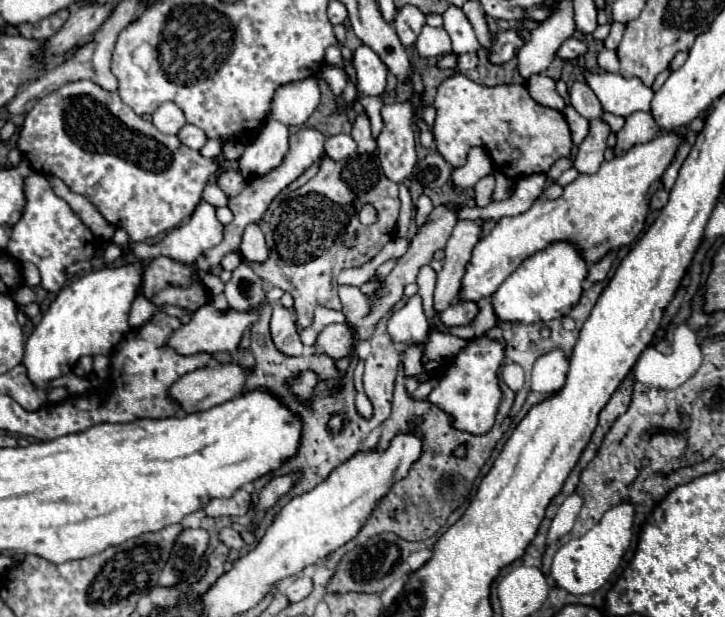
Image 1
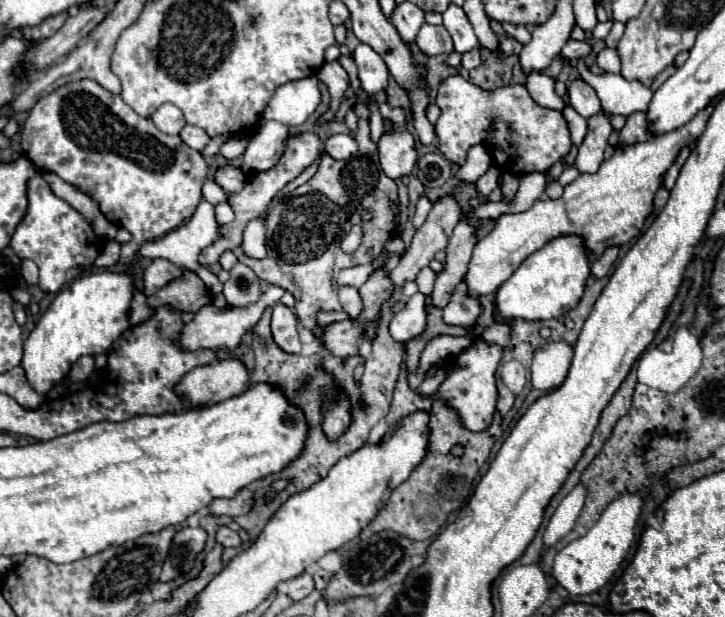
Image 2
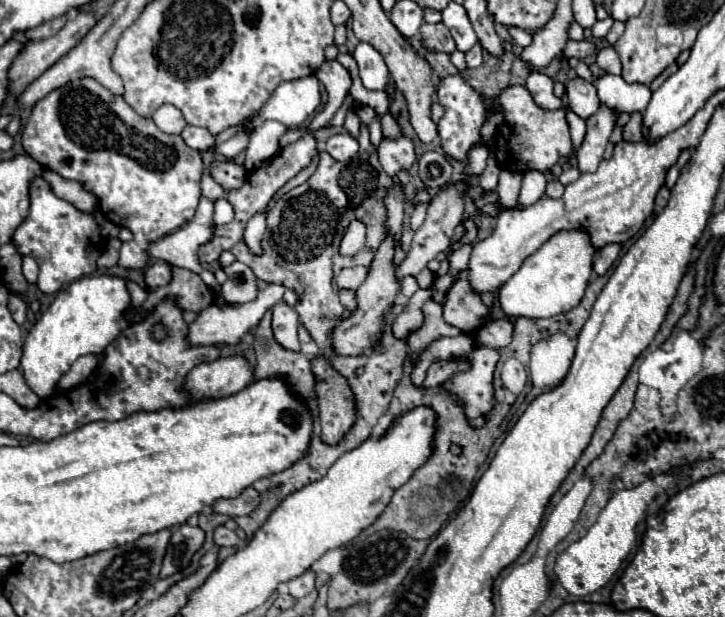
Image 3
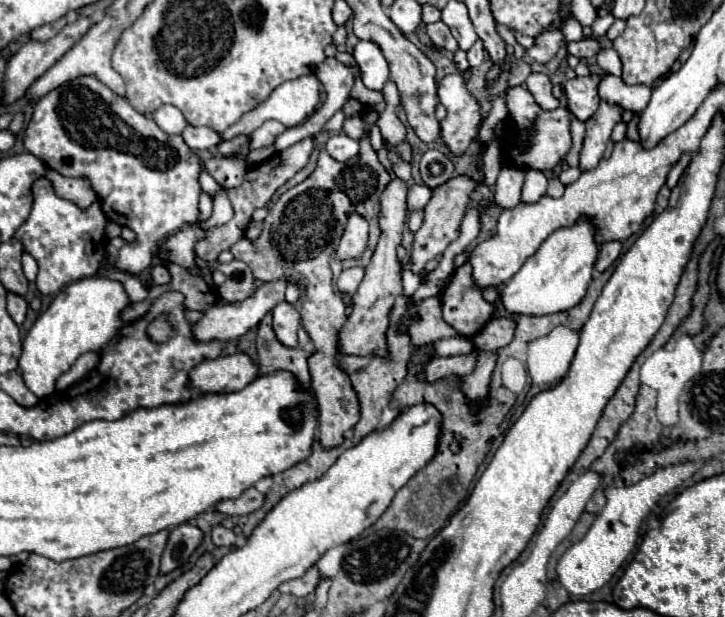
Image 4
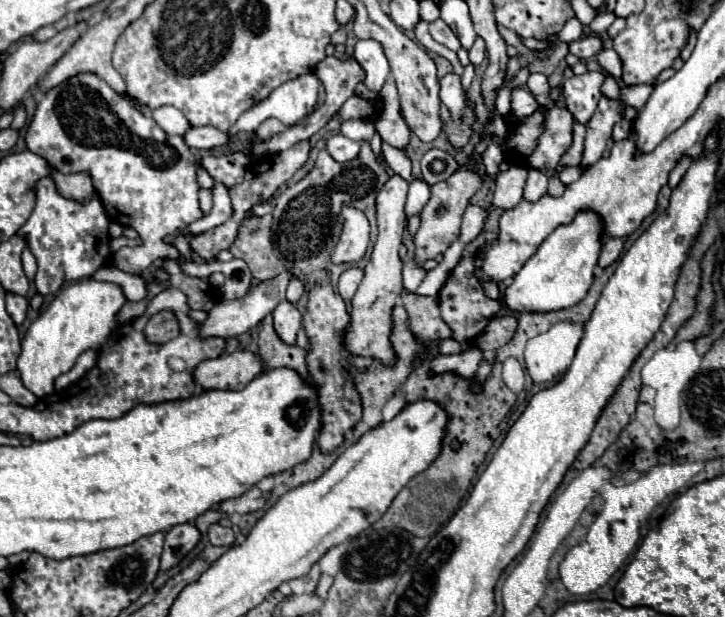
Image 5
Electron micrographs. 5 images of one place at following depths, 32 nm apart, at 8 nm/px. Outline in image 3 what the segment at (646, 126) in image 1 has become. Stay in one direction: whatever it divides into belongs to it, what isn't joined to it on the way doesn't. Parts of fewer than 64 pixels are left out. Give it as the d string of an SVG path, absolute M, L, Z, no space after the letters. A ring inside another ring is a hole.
M642 112L630 114L628 124L622 128L622 138L626 142L642 142L644 140L644 132L642 132Z

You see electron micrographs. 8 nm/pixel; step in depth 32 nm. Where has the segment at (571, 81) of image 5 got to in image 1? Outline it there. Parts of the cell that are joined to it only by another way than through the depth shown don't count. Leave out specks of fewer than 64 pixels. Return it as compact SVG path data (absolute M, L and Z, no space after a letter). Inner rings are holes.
M576 82L572 84L570 88L570 106L580 114L584 116L586 120L594 120L594 118L600 118L602 116L602 106L596 98L596 94L590 90L588 84L584 82Z

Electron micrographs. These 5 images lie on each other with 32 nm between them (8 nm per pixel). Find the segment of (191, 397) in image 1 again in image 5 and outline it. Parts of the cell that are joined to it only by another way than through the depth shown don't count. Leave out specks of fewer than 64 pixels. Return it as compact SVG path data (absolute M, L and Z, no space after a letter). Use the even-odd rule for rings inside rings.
M236 350L234 354L222 354L214 360L198 364L194 370L194 382L204 390L242 390L250 380L262 372L258 356Z

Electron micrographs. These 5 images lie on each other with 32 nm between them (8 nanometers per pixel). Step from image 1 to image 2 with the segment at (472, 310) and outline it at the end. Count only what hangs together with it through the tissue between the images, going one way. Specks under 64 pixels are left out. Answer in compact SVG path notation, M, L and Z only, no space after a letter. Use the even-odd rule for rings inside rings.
M458 284L456 292L452 294L450 304L444 308L444 322L450 326L464 326L464 328L472 328L476 324L476 318L480 316L482 306L476 298L470 298L466 292L466 284Z

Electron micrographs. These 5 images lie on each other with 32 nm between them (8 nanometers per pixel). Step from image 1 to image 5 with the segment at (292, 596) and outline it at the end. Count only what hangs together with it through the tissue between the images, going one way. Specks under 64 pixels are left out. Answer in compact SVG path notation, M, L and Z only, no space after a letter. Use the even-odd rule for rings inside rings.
M314 564L306 576L294 578L288 584L292 588L292 594L310 594L310 592L316 590L318 578L320 578L320 568L318 568L318 564Z

